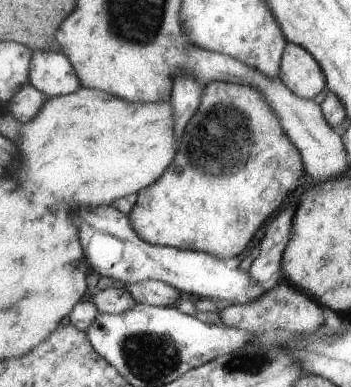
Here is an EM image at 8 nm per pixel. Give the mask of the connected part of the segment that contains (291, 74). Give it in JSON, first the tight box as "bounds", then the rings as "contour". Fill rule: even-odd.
{"bounds":[277,42,326,100],"contour":[[[288,42],[280,60],[277,79],[290,93],[307,100],[326,90],[317,61],[305,49]]]}

